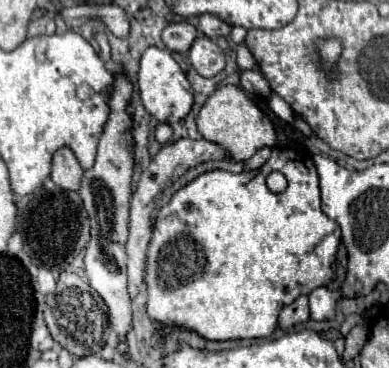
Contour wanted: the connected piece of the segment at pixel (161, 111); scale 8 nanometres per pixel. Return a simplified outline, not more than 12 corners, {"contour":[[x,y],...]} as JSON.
{"contour":[[146,49],[138,87],[164,123],[192,109],[194,89],[166,49]]}

